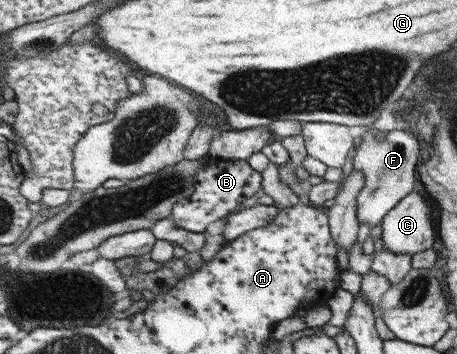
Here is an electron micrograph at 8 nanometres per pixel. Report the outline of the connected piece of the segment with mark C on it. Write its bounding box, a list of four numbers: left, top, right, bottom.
[382,191,434,253]

